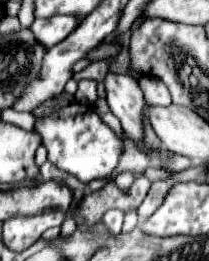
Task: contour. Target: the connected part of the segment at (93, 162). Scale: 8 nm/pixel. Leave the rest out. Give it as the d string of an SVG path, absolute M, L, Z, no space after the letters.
M73 102L57 112L39 118L35 130L43 136L43 144L47 146L47 158L59 168L83 184L89 184L95 178L109 178L117 168L121 156L121 138L99 118L95 106Z

